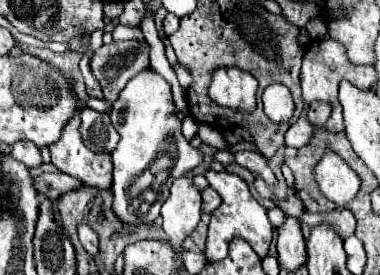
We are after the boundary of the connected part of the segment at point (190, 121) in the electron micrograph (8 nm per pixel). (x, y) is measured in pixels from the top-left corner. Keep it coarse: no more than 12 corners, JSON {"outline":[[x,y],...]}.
{"outline":[[191,116],[182,121],[182,134],[190,142],[198,131]]}

